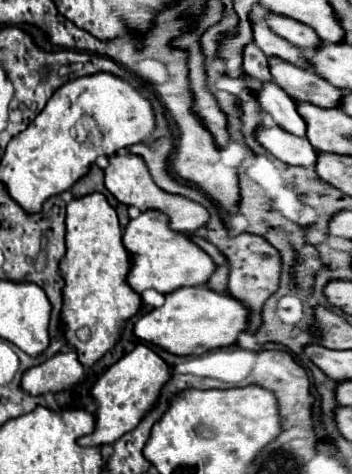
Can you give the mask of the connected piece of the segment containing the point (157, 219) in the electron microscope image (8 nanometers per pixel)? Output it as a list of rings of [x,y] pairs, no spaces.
[[[148,209],[128,223],[124,229],[124,245],[132,253],[132,271],[128,273],[128,285],[138,293],[154,289],[162,295],[168,295],[180,287],[206,285],[212,271],[216,269],[216,263],[212,263],[212,259],[208,259],[208,255],[204,255],[204,251],[200,251],[200,247],[192,243],[186,233],[174,231],[170,227],[168,215],[156,209]]]

